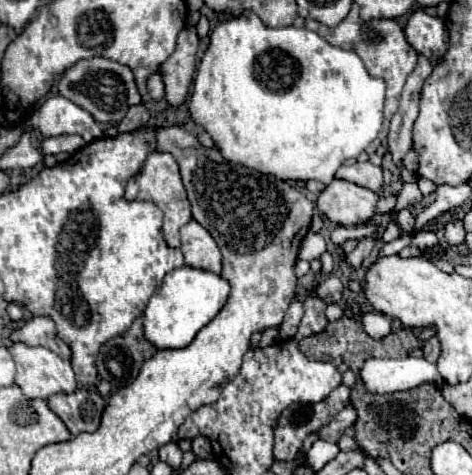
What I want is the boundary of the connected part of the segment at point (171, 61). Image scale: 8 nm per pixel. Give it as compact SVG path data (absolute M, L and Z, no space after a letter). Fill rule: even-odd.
M184 26L178 34L176 52L158 68L166 86L166 100L172 106L180 106L190 90L194 72L196 72L196 52L198 52L198 34L194 26Z

